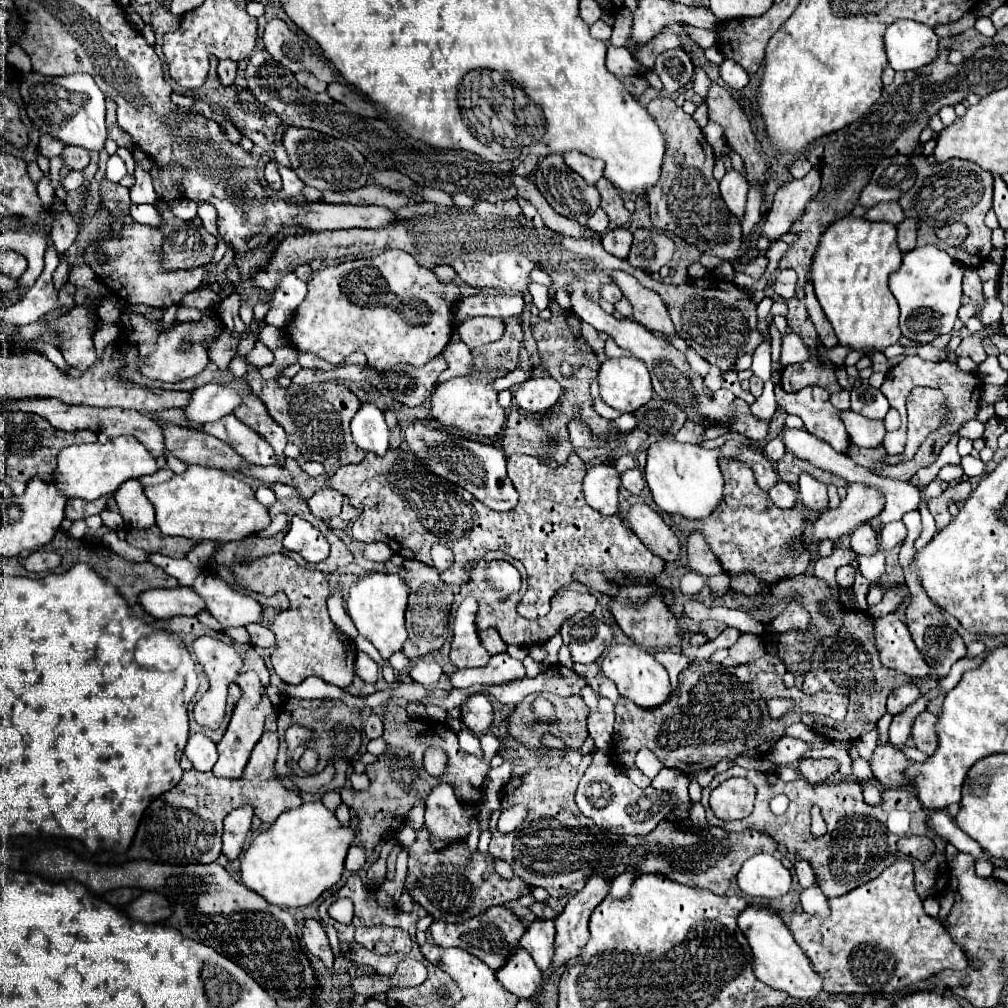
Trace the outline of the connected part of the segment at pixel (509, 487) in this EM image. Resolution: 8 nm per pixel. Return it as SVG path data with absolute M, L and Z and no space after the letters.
M411 422L405 430L405 438L407 438L407 444L413 450L413 454L417 454L417 458L433 474L465 488L485 506L489 506L497 512L507 512L517 506L517 490L507 476L507 462L505 462L505 454L501 448L473 442L467 438L459 438L459 436L443 434L441 430L427 426L423 422Z

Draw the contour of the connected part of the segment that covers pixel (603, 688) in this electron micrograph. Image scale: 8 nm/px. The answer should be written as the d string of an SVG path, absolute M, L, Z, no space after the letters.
M603 680L601 682L601 686L599 686L599 694L601 696L605 696L605 698L609 698L611 702L617 702L617 698L619 698L619 692L617 692L617 688L615 688L615 684L611 682L611 680Z

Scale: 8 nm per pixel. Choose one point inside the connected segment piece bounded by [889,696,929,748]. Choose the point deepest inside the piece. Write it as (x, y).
(900, 729)

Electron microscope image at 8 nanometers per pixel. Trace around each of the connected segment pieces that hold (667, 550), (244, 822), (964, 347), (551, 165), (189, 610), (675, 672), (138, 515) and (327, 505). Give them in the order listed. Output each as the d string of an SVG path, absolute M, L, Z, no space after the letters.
M637 502L629 506L627 524L639 536L639 540L643 540L643 544L647 544L653 550L655 556L663 558L665 562L679 560L681 546L677 536L665 524L665 520L657 512L653 512L647 504Z
M243 806L233 810L227 818L225 818L225 832L223 832L223 856L227 860L237 860L239 854L243 852L243 844L245 844L245 836L251 828L251 818L253 818L253 810L251 806Z
M999 322L992 324L991 331L975 332L963 338L956 349L956 357L970 357L977 365L981 364L986 359L986 357L981 357L981 342L986 337L992 337L993 334L1003 334L1003 328Z
M551 154L551 156L541 158L539 164L537 164L537 170L533 172L533 176L537 176L537 184L539 184L541 196L551 204L551 208L555 212L559 212L561 216L565 216L569 220L587 222L589 212L595 212L599 208L601 196L599 196L597 188L589 186L579 174L575 174L571 168L567 168L559 154Z
M175 588L175 590L147 590L141 594L143 608L155 618L171 618L175 614L197 616L207 610L205 600L191 588Z
M657 650L657 652L655 652L655 660L661 662L661 664L665 666L665 670L669 672L673 688L679 686L679 680L677 680L677 678L679 678L681 670L685 670L685 668L691 664L691 662L685 658L685 654L679 652L679 650Z
M127 480L117 492L115 500L119 506L119 514L123 516L125 524L139 530L149 530L155 524L155 510L153 504L143 494L143 488L137 480Z
M323 488L307 500L311 514L321 520L335 518L341 512L341 502L343 502L343 496L331 488Z

